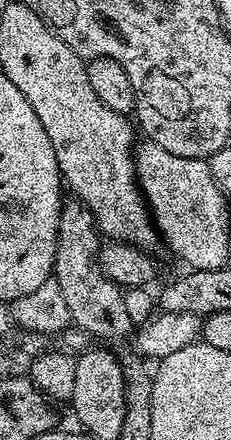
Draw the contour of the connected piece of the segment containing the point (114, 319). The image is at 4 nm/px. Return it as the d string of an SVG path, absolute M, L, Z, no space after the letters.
M73 197L61 204L57 252L53 262L52 278L57 279L63 298L70 310L72 326L84 331L90 340L102 339L102 344L121 343L134 334L135 324L127 317L125 291L112 283L97 264L97 250L101 248L102 236L97 230L93 214L80 199Z

